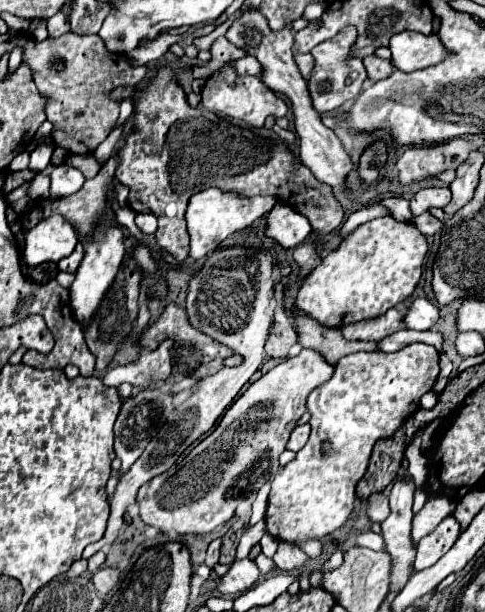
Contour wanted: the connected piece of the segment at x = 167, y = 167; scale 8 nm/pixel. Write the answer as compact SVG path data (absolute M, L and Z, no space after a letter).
M169 66L159 68L145 86L115 88L109 98L119 102L125 98L135 100L133 132L117 152L119 164L115 176L129 188L127 204L131 210L157 216L159 228L155 240L161 250L171 254L177 262L183 262L189 256L189 236L185 228L187 202L195 192L219 186L223 190L243 192L245 196L275 196L309 218L313 228L311 240L305 240L293 250L297 280L305 278L317 264L321 264L321 256L315 252L315 242L339 228L345 220L345 212L335 200L331 186L319 182L309 168L295 158L295 150L283 138L269 130L235 126L209 110L191 108L183 86L175 80Z

